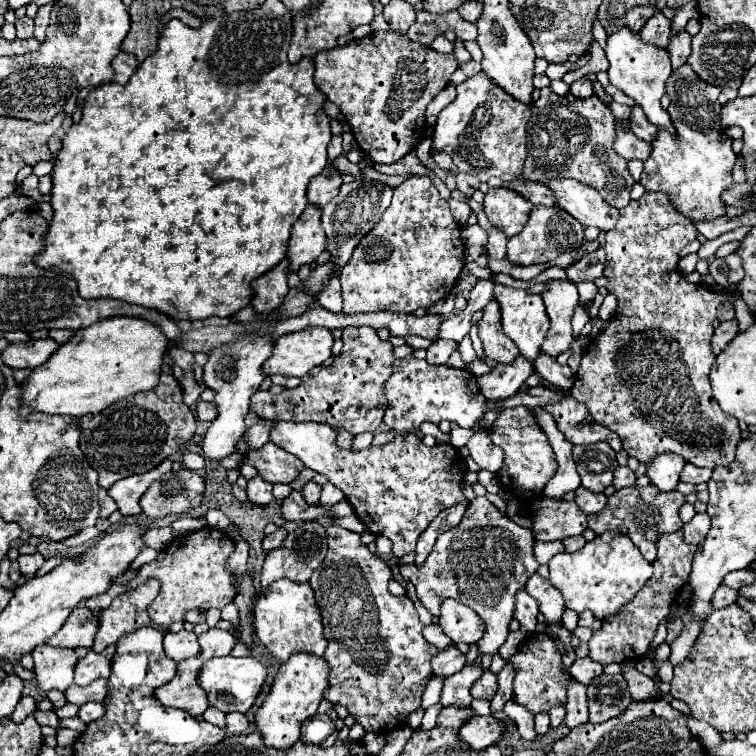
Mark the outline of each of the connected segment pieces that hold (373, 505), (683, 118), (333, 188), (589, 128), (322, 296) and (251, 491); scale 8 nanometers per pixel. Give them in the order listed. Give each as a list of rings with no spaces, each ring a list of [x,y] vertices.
[[[275,422],[271,442],[297,456],[307,468],[327,476],[353,504],[357,518],[375,536],[387,536],[393,542],[397,558],[415,552],[417,538],[431,520],[451,504],[463,498],[461,480],[465,478],[465,458],[451,444],[427,448],[417,434],[397,434],[385,446],[365,450],[339,450],[335,430],[315,422]]]
[[[689,64],[673,70],[667,82],[667,94],[671,98],[669,114],[677,128],[677,136],[669,132],[657,132],[653,140],[653,152],[645,160],[645,170],[641,174],[641,184],[647,192],[665,192],[675,208],[691,220],[713,220],[727,214],[727,206],[721,200],[723,190],[733,184],[731,170],[737,162],[737,154],[731,148],[731,140],[719,140],[721,124],[719,112],[721,104],[717,102],[719,88],[711,86],[695,72]]]
[[[327,166],[319,176],[315,176],[307,188],[307,200],[309,204],[317,208],[325,208],[331,198],[337,196],[341,186],[341,174],[335,172],[331,166]]]
[[[541,88],[539,100],[533,104],[531,120],[527,122],[527,160],[521,178],[543,182],[573,178],[581,184],[599,190],[603,200],[615,208],[629,204],[633,176],[629,174],[627,160],[615,150],[615,120],[597,96],[587,100],[571,100],[555,94],[551,88]]]
[[[339,272],[327,276],[327,284],[323,284],[323,292],[319,292],[317,300],[319,304],[323,304],[323,308],[331,310],[331,312],[339,312],[341,310],[341,284],[339,284]]]
[[[261,476],[251,478],[251,480],[247,482],[245,492],[247,492],[247,498],[249,498],[251,502],[261,504],[261,506],[263,506],[263,504],[269,504],[269,502],[273,500],[273,494],[271,494],[271,484],[269,484],[269,482],[265,482]]]

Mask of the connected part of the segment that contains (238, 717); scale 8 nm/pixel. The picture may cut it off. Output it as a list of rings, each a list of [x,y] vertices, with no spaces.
[[[239,712],[227,714],[227,726],[225,728],[229,734],[241,734],[247,730],[247,726],[249,726],[249,722],[247,722],[245,714],[239,714]]]

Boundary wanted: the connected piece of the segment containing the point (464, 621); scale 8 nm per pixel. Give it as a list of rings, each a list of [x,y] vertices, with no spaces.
[[[445,600],[439,614],[439,626],[451,638],[453,644],[467,642],[475,644],[485,634],[485,624],[479,620],[479,614],[457,600]]]

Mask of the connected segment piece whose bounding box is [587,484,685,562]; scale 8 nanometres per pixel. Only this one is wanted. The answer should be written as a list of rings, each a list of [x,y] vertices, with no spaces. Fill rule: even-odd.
[[[649,484],[647,488],[631,486],[631,488],[617,490],[613,496],[609,496],[609,502],[603,508],[603,512],[587,516],[587,520],[589,520],[589,528],[595,534],[603,534],[605,530],[617,530],[617,532],[629,536],[633,540],[633,544],[641,550],[645,560],[653,562],[657,556],[659,536],[663,536],[663,532],[677,532],[683,528],[683,522],[679,518],[679,508],[683,504],[685,504],[685,494],[681,494],[677,490],[661,492],[653,484]]]

